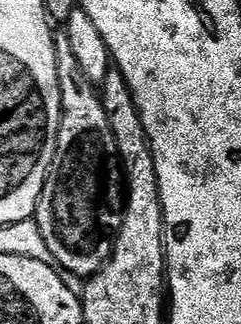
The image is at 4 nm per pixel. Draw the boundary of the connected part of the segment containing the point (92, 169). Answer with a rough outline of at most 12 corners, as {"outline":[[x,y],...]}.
{"outline":[[54,44],[62,124],[33,220],[86,281],[126,216],[99,88]]}

